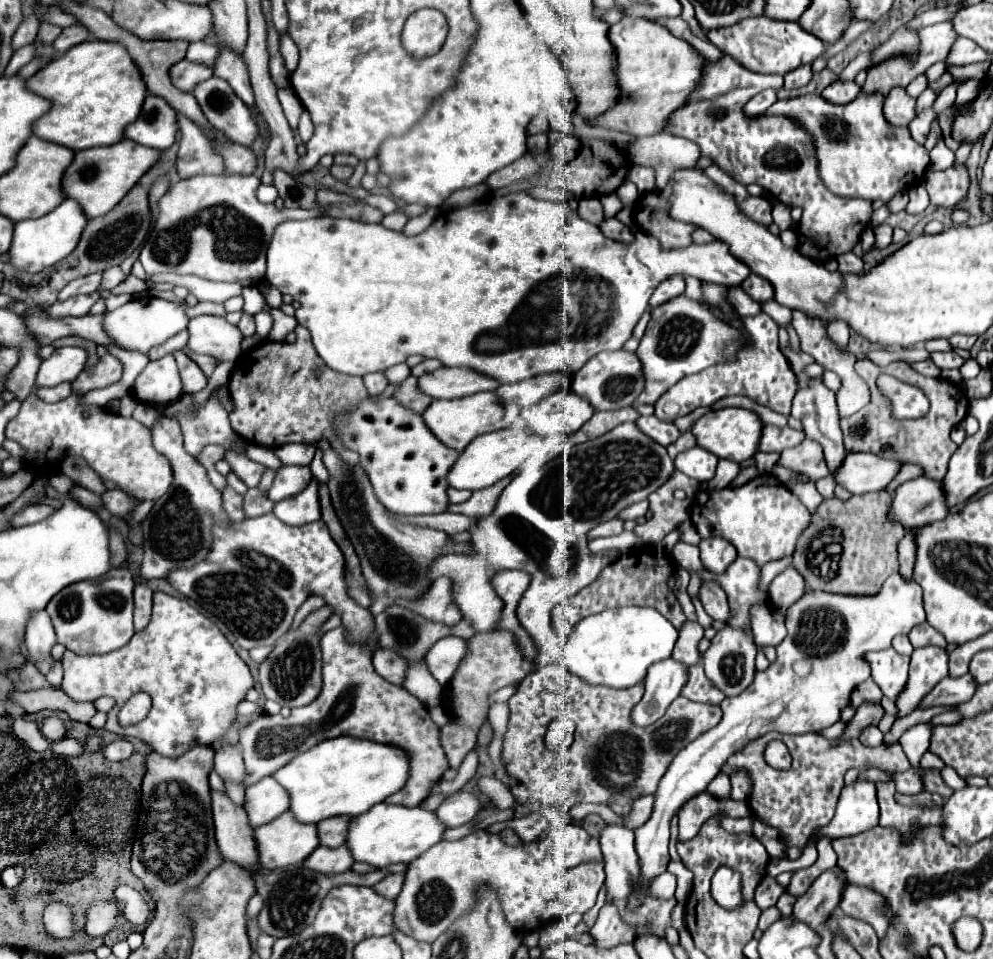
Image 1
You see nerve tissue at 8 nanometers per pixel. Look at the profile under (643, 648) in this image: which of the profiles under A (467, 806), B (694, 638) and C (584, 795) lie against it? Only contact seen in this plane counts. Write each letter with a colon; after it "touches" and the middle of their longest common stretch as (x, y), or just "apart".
A: apart
B: touches (674, 643)
C: touches (593, 684)

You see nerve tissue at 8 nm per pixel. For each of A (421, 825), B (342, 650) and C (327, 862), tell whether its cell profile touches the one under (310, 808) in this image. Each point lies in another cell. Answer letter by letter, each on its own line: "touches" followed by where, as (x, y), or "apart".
A: touches (368, 809)
B: touches (363, 739)
C: apart

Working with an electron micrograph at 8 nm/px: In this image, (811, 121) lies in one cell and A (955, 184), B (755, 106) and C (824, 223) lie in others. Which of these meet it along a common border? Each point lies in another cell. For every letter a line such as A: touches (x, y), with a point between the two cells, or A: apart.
A: touches (923, 176)
B: touches (771, 105)
C: touches (816, 159)

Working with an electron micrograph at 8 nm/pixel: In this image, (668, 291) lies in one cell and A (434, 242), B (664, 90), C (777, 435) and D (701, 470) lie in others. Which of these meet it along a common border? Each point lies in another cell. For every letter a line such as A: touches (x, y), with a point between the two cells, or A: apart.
A: touches (657, 285)
B: apart
C: apart
D: apart

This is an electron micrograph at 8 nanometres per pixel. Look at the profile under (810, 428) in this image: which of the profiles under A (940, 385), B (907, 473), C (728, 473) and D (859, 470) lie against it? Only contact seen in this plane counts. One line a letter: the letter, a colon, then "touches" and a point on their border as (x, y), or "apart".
A: touches (842, 435)
B: apart
C: apart
D: touches (840, 463)

